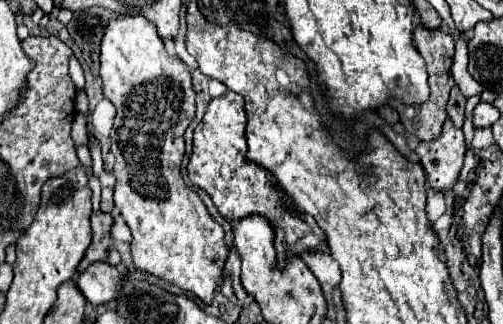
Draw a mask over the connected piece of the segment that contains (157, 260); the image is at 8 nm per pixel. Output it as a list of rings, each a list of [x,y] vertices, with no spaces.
[[[118,16],[108,22],[100,42],[100,78],[104,96],[116,106],[118,112],[114,118],[114,130],[110,132],[110,150],[116,156],[112,170],[116,176],[114,204],[132,230],[134,266],[192,292],[204,304],[210,304],[224,280],[222,270],[228,258],[228,244],[220,224],[212,220],[200,196],[190,190],[180,176],[184,130],[196,112],[190,70],[180,58],[166,52],[154,24],[150,24],[144,16]]]

